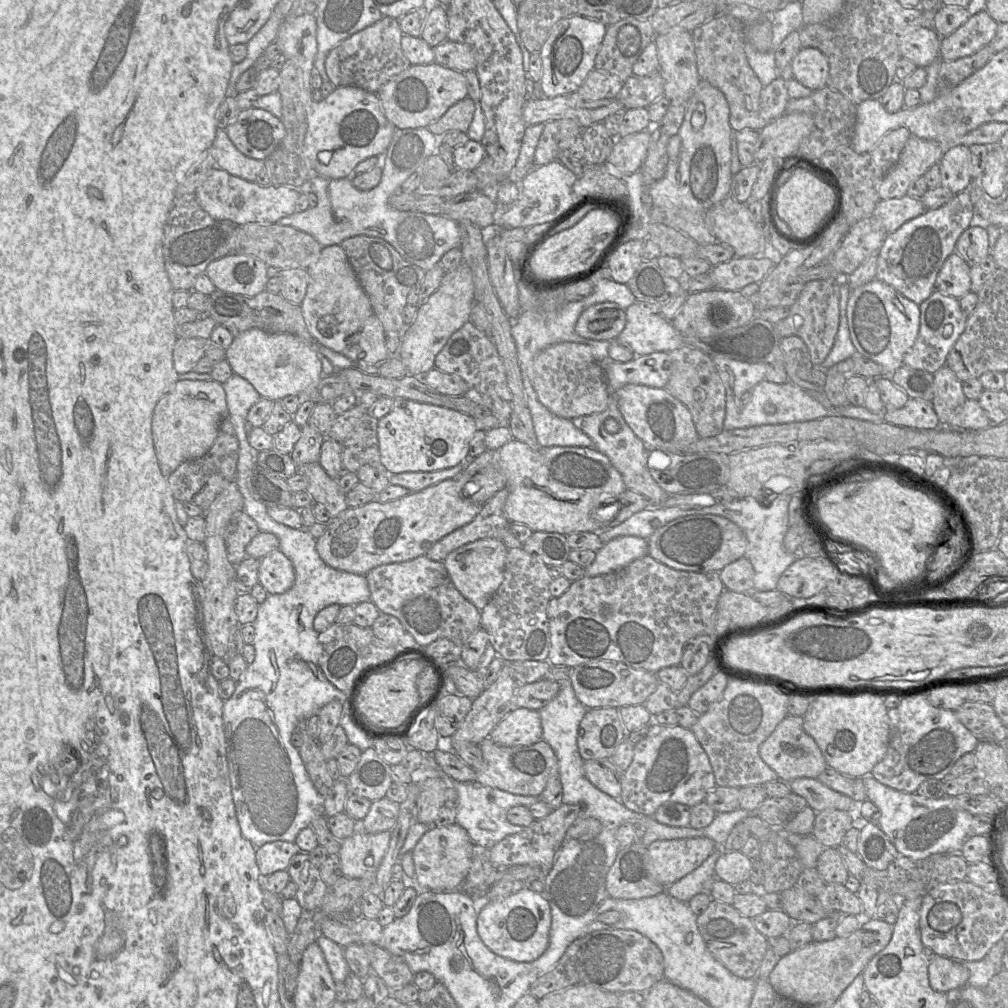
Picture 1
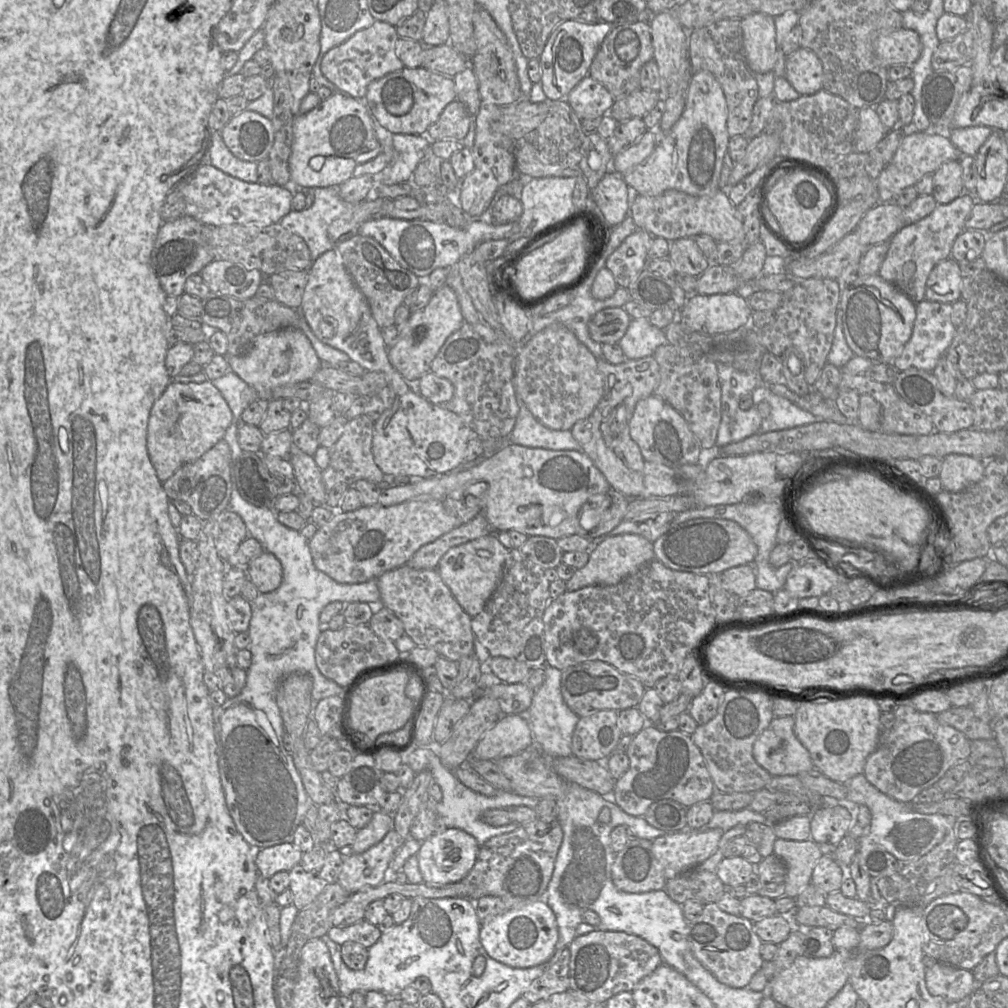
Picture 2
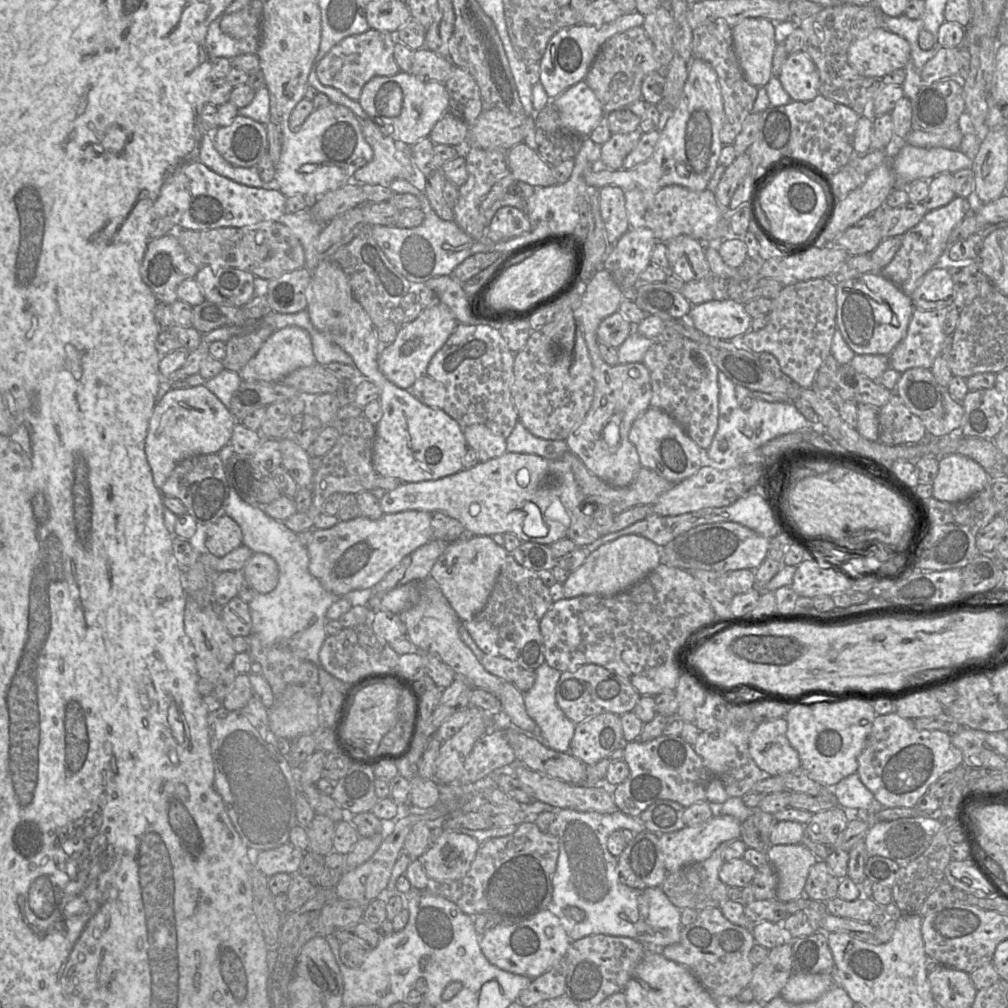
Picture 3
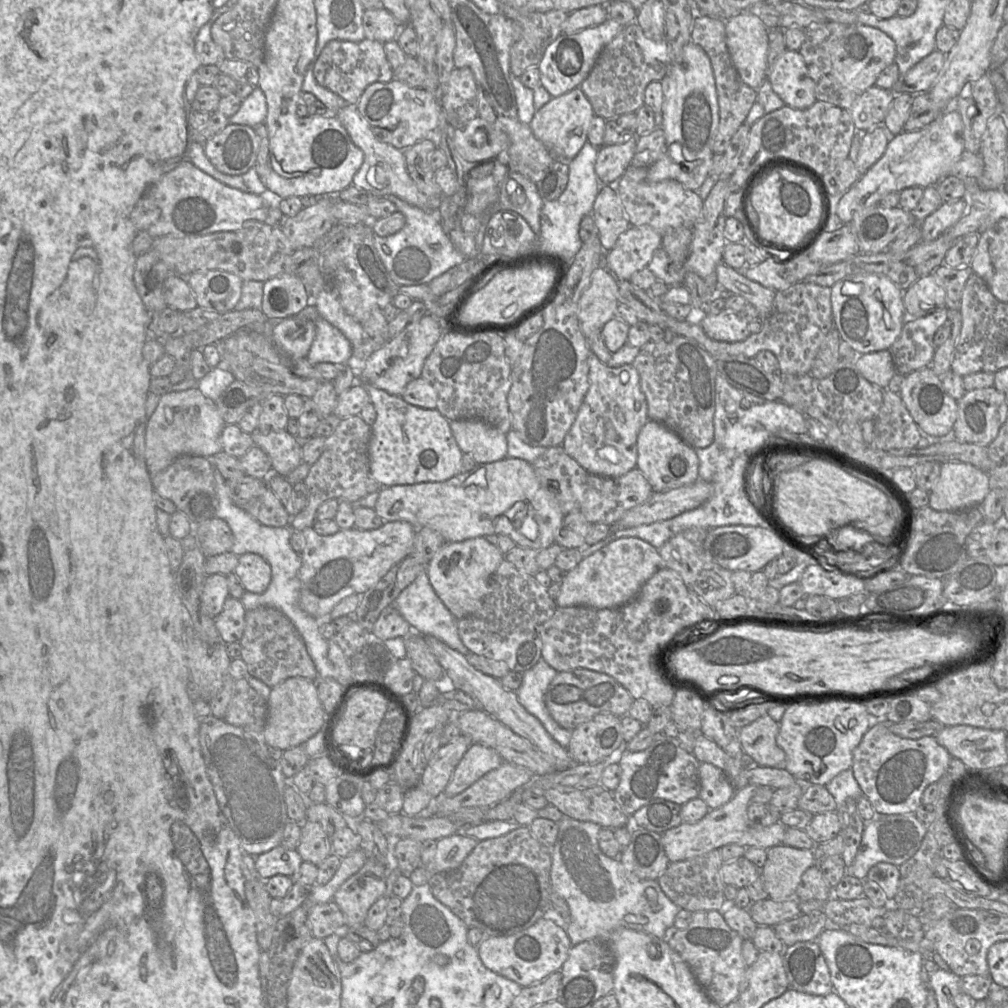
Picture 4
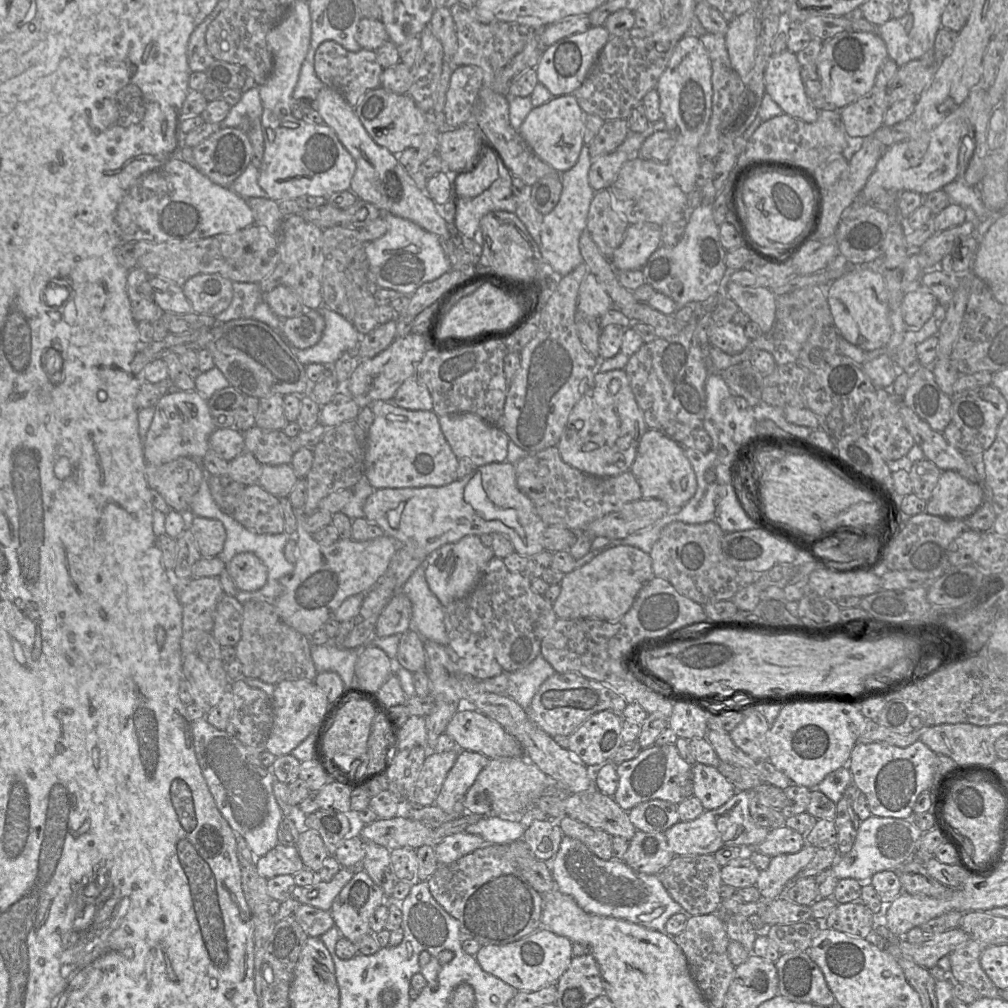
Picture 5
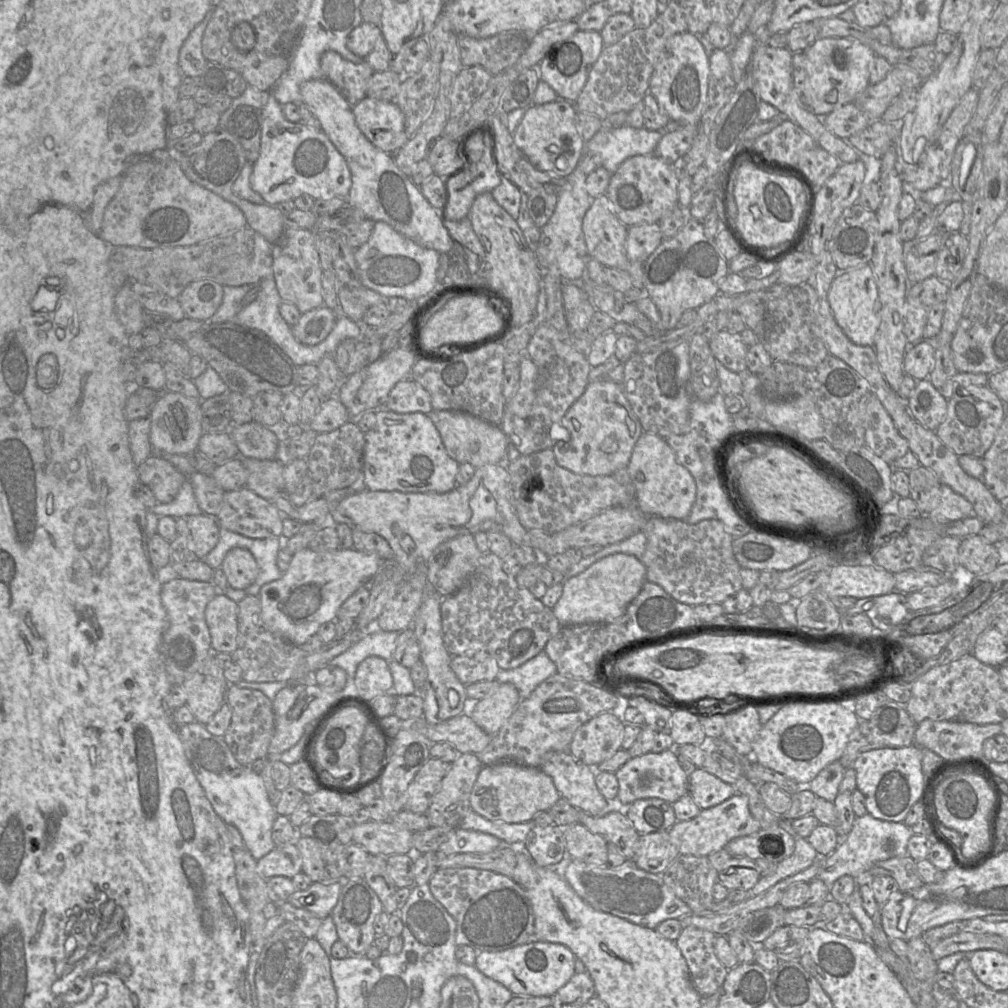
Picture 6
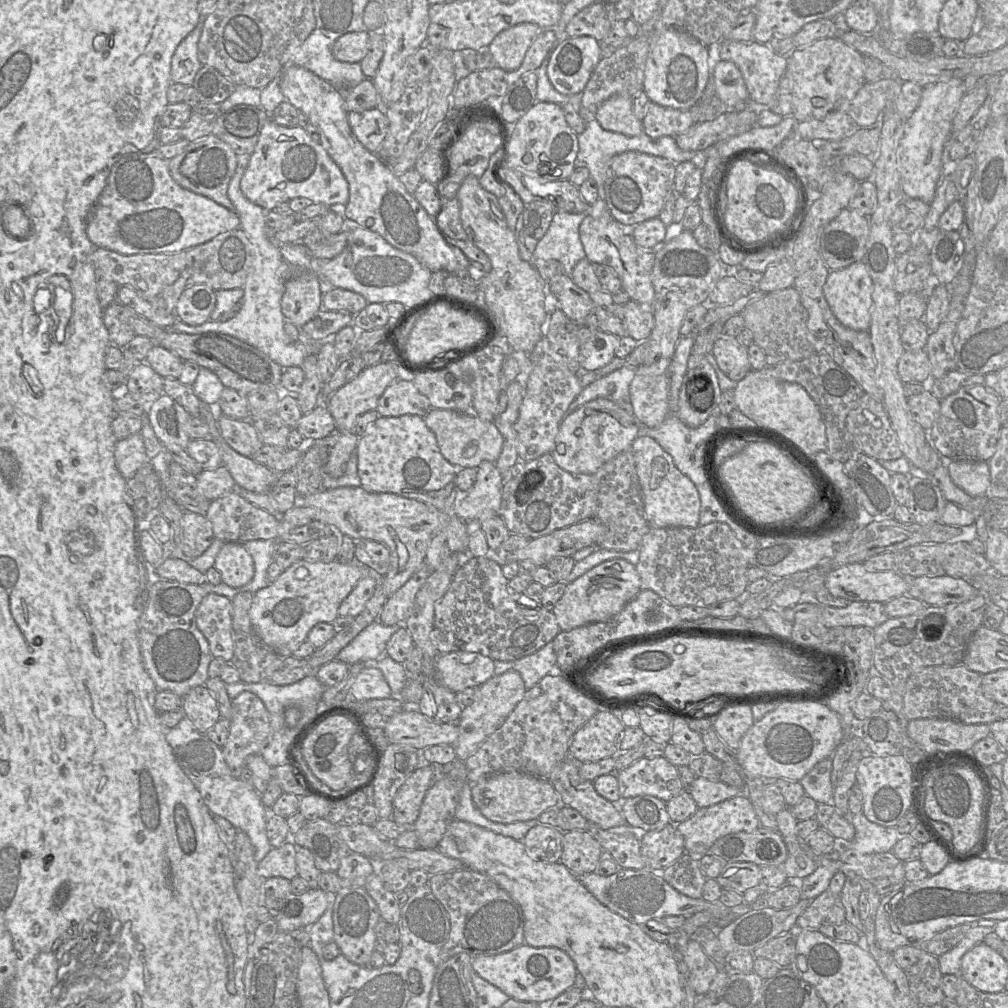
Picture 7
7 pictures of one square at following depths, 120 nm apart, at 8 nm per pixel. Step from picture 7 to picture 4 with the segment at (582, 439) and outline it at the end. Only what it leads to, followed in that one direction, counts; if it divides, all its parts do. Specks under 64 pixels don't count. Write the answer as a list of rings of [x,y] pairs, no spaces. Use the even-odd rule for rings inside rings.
[[[591,352],[588,357],[589,389],[562,447],[589,473],[620,477],[637,464],[637,437],[650,420],[640,376],[632,364],[609,367]]]

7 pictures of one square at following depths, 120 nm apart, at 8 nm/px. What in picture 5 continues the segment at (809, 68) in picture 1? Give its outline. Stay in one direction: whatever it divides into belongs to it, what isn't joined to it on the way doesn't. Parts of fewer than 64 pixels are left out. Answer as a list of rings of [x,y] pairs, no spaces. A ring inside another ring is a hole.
[[[785,50],[772,55],[764,74],[765,92],[783,112],[807,123],[817,120],[819,110],[806,94],[797,54]]]

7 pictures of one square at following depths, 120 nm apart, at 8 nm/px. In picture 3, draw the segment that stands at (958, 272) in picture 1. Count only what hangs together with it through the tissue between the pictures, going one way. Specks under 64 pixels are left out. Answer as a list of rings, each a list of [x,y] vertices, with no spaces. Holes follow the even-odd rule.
[[[936,267],[930,269],[910,298],[914,309],[923,311],[952,307],[955,286],[948,270]]]

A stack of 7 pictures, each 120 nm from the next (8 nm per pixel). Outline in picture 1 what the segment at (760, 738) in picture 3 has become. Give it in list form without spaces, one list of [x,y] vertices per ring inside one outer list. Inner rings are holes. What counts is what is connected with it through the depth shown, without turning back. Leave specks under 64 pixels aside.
[[[786,716],[759,747],[761,759],[784,782],[802,777],[817,779],[828,767],[817,743],[805,732],[803,722],[801,716]]]

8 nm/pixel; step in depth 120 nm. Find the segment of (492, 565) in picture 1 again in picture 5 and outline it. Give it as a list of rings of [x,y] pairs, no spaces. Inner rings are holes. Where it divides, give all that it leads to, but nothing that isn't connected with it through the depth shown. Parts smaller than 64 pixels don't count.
[[[468,535],[457,542],[441,546],[428,555],[425,562],[425,577],[430,590],[443,607],[469,595],[484,576],[490,560],[494,557],[492,548],[485,546],[479,536]]]

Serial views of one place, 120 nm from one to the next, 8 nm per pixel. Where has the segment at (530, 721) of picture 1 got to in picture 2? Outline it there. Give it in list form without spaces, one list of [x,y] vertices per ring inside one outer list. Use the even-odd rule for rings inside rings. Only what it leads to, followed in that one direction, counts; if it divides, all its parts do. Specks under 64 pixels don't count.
[[[523,714],[503,715],[487,730],[471,753],[472,758],[498,761],[534,746],[530,724]]]

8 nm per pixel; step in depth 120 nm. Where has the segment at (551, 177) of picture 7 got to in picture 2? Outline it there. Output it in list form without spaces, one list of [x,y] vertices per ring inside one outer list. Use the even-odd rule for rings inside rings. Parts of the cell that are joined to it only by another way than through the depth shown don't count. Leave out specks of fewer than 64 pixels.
[[[590,75],[583,78],[565,98],[580,120],[600,119],[609,113],[614,98]]]

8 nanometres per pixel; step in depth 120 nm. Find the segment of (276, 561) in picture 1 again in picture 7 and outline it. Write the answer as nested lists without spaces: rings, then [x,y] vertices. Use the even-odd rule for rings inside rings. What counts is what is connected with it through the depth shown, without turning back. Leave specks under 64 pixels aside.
[[[225,542],[214,563],[221,581],[234,588],[248,584],[254,577],[254,561],[242,543]]]

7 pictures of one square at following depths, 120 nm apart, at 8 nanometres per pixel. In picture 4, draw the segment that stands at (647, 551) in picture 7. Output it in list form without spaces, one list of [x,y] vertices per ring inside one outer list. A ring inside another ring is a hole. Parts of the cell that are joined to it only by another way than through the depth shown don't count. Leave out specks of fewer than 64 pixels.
[[[692,528],[673,536],[658,550],[661,567],[676,571],[690,591],[711,607],[721,603],[736,592],[731,580],[732,572],[716,564],[704,550],[704,540],[709,529]]]

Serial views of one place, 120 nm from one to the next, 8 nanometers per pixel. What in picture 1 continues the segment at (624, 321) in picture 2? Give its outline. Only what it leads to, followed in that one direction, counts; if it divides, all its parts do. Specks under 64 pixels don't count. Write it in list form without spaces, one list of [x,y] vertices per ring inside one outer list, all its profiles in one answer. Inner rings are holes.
[[[614,302],[592,305],[579,316],[575,331],[585,339],[615,340],[626,326],[625,310]]]

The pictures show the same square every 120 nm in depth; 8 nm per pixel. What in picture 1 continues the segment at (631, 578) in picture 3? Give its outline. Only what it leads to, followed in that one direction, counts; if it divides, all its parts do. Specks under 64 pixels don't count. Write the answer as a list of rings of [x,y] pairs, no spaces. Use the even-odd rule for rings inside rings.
[[[637,536],[614,538],[596,552],[594,562],[585,567],[585,576],[593,577],[618,571],[647,554],[647,539]]]

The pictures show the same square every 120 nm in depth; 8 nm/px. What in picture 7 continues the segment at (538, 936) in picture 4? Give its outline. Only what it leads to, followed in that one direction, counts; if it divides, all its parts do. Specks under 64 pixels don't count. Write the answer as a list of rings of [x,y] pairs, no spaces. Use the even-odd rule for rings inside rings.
[[[523,943],[500,954],[472,957],[473,971],[515,1000],[547,1005],[575,983],[575,963],[566,952],[556,947],[532,947]]]

